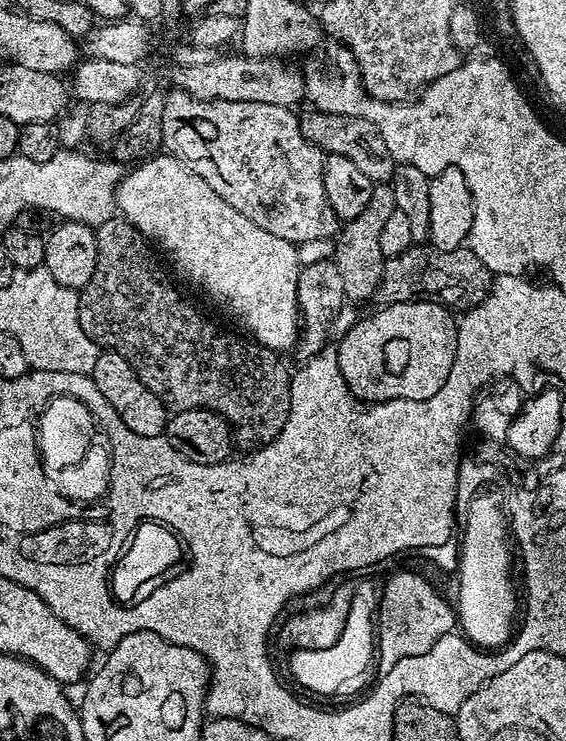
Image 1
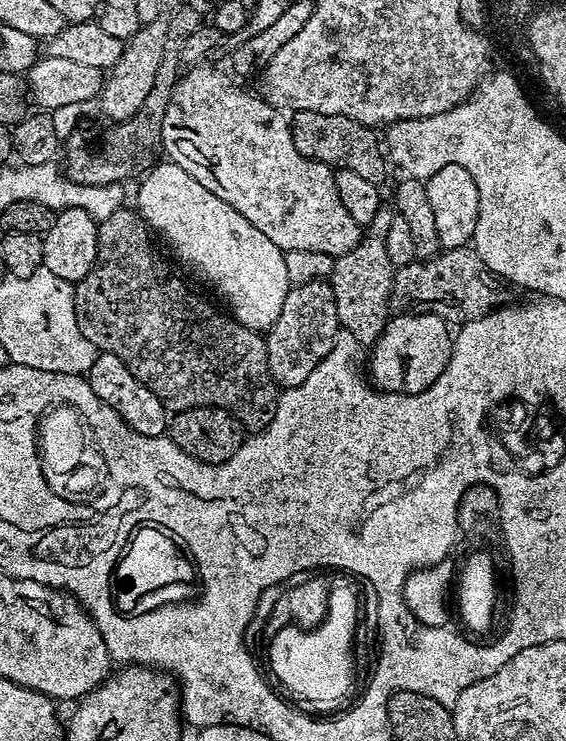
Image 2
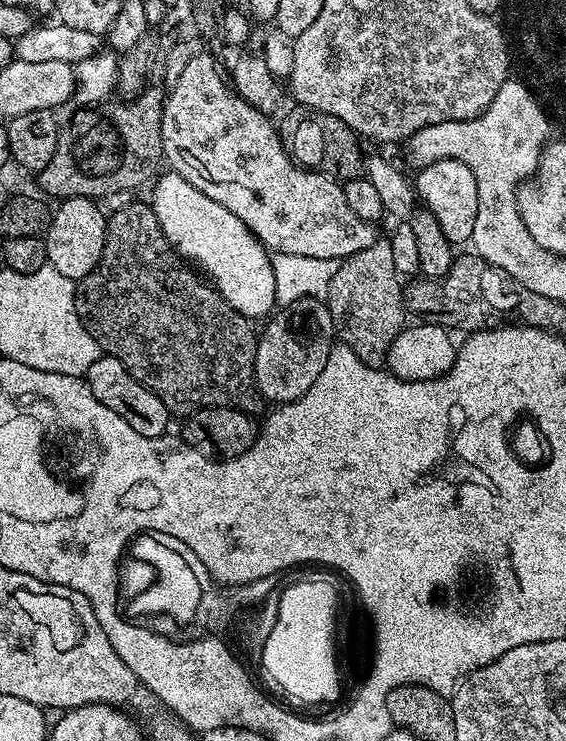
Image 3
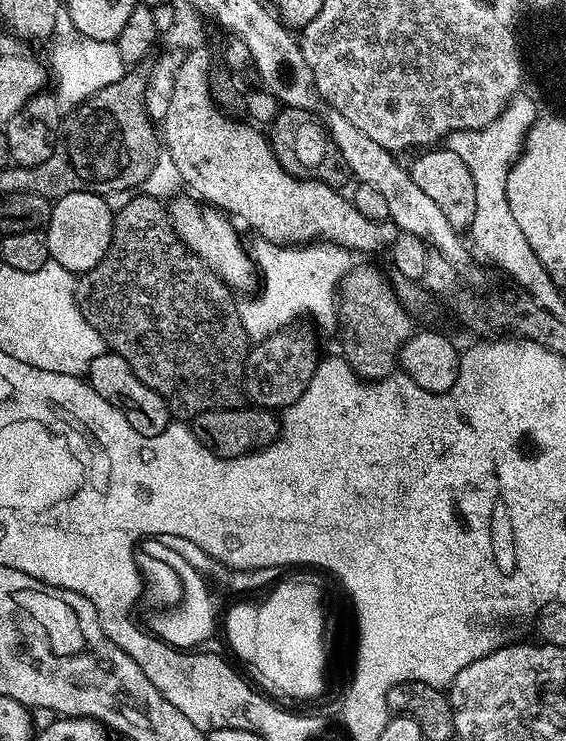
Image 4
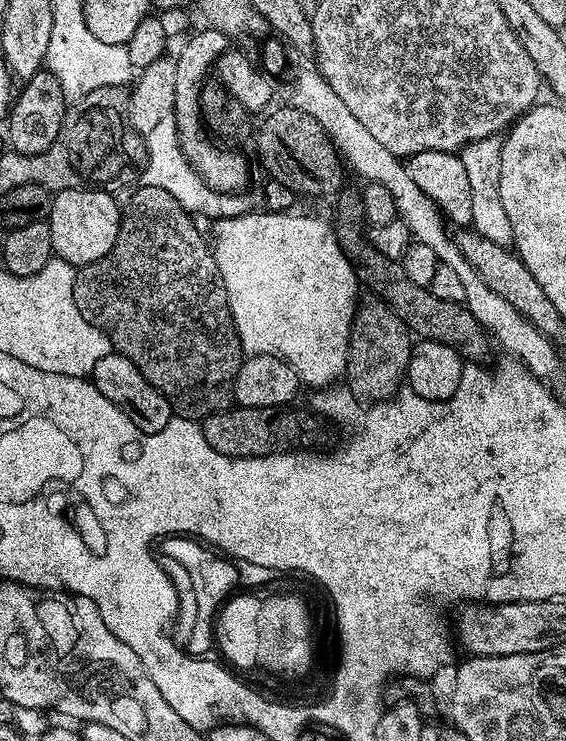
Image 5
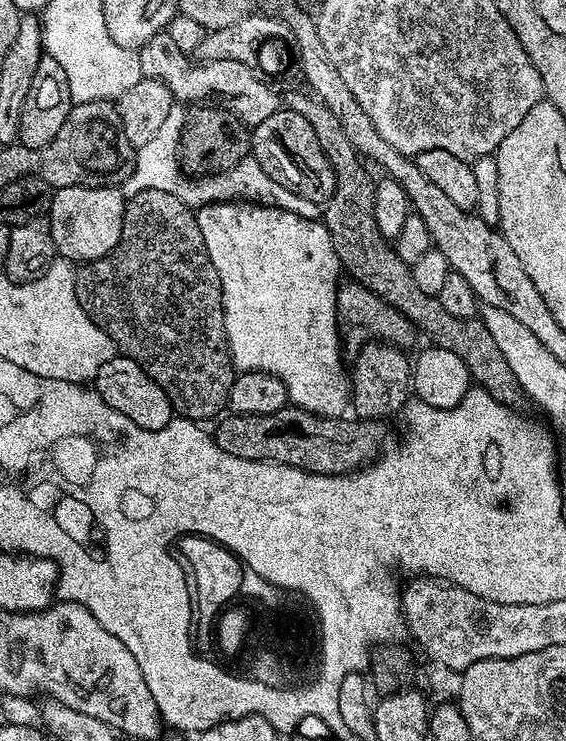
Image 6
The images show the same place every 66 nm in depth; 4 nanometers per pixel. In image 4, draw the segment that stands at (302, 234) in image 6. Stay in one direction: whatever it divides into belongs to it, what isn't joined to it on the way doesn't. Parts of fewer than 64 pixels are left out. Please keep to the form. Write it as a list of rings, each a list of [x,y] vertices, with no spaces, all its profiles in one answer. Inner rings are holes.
[[[260,238],[255,241],[255,244],[259,246],[260,252],[250,252],[250,255],[258,269],[258,276],[262,284],[264,280],[264,289],[261,290],[260,296],[254,297],[253,300],[241,299],[238,304],[242,326],[246,330],[249,341],[262,341],[277,332],[283,332],[291,325],[288,323],[298,319],[299,316],[313,316],[322,327],[335,329],[338,324],[340,281],[354,267],[353,253],[349,252],[347,248],[327,242],[285,246]]]

